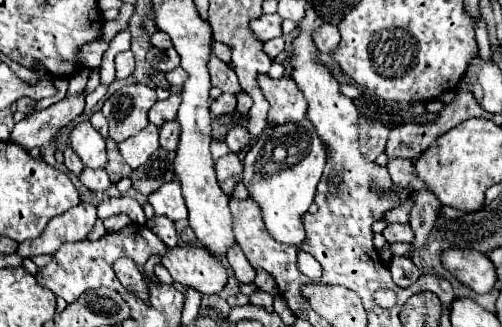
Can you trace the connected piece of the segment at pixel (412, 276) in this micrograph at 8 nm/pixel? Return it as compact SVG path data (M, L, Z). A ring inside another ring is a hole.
M393 256L389 262L389 272L397 286L411 286L421 276L421 270L407 256Z

